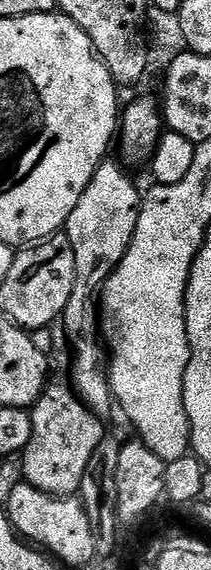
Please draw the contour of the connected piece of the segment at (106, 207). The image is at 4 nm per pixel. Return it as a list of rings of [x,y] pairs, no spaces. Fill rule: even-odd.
[[[104,161],[93,173],[93,181],[81,193],[77,209],[69,213],[65,234],[69,245],[73,245],[73,257],[77,261],[73,293],[69,293],[69,305],[65,305],[61,326],[67,334],[71,346],[70,386],[82,399],[86,407],[96,415],[107,417],[113,408],[113,392],[109,378],[109,355],[98,343],[99,315],[101,319],[100,295],[107,278],[118,269],[137,229],[141,191],[135,188],[133,180],[127,176],[128,168],[122,162]]]

